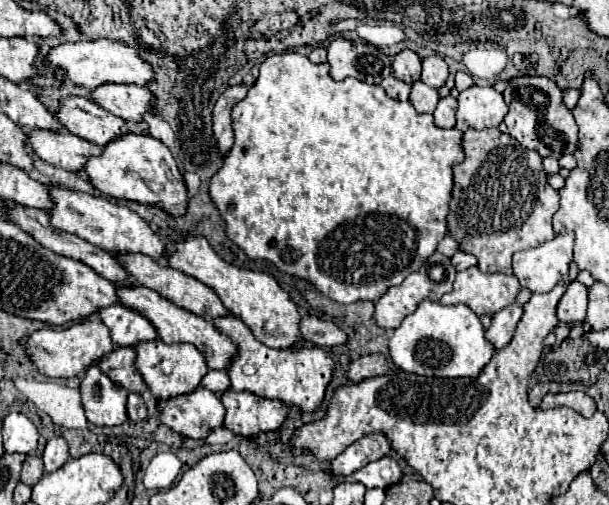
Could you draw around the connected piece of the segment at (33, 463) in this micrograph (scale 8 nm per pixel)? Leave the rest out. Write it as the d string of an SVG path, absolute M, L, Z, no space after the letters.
M26 456L24 466L22 466L22 476L20 480L28 486L34 486L40 478L44 476L44 466L42 466L42 458L38 456Z

